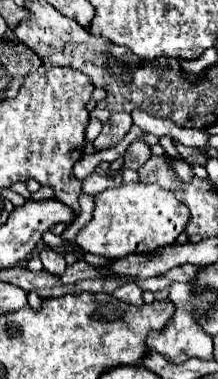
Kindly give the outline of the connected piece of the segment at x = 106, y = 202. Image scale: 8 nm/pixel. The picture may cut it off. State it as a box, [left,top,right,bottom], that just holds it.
[76,183,188,259]

